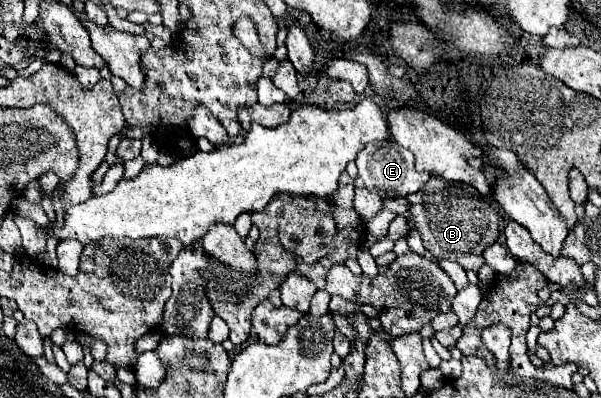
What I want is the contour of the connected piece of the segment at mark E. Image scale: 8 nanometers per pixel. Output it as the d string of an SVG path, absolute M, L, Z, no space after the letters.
M390 139L368 143L366 149L358 153L356 165L358 165L358 175L364 181L366 189L370 193L380 195L382 199L388 199L388 197L406 197L410 193L416 193L416 189L420 189L420 185L424 185L430 179L428 173L420 173L420 171L414 169L414 157L412 157L412 153L408 149L398 147Z

